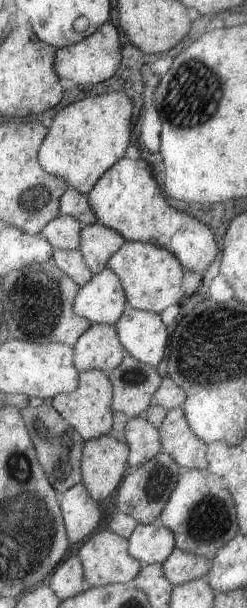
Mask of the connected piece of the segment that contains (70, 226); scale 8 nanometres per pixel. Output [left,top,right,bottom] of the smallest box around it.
[39,215,82,249]

